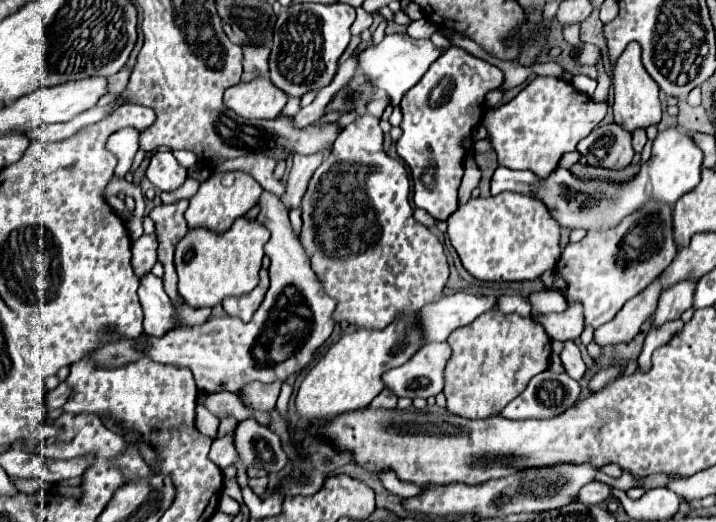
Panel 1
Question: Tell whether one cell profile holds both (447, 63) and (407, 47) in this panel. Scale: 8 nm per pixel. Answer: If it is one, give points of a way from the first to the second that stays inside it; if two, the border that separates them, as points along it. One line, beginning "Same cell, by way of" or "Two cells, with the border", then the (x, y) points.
Two cells, with the border (400, 106), (403, 95), (406, 95), (407, 91), (411, 90), (411, 87), (417, 85), (423, 75), (426, 75), (429, 67), (442, 55), (442, 51)

